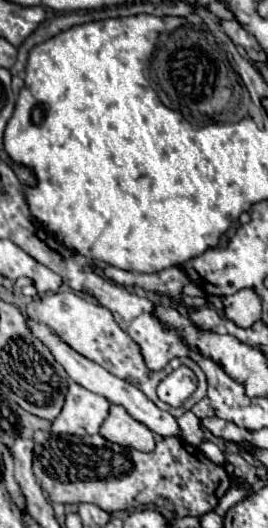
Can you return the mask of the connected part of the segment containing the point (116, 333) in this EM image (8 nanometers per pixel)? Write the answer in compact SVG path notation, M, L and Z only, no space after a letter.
M58 292L58 294L48 294L48 296L32 298L24 306L24 310L26 310L28 318L40 320L40 324L46 324L48 328L52 328L52 332L56 332L56 336L60 336L60 340L64 340L72 350L76 350L84 358L100 364L110 374L114 374L114 376L130 382L136 388L140 388L160 410L172 414L174 418L182 416L186 410L190 410L196 402L200 402L206 396L206 376L200 370L200 366L192 360L192 370L198 376L198 390L184 402L182 408L172 408L172 406L160 402L160 398L156 396L156 386L158 386L158 380L162 378L162 374L148 370L148 366L142 360L138 344L114 322L112 312L108 312L108 308L104 308L100 304L88 302L88 300L80 298L80 296L76 296L74 292Z

